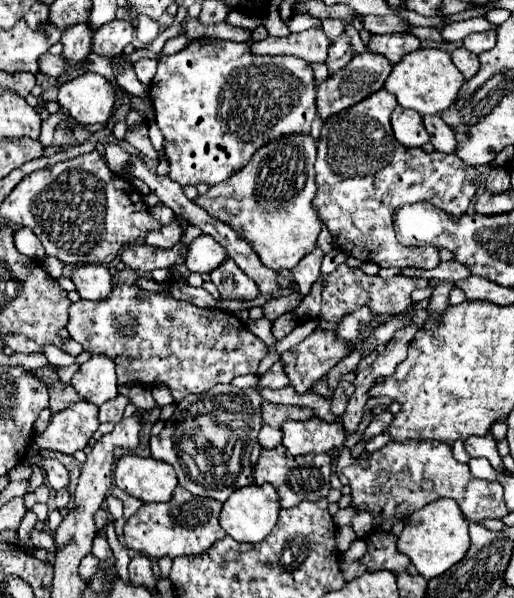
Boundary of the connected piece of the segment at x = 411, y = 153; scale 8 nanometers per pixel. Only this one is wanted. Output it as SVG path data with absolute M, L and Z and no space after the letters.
M382 88L360 104L324 120L316 160L318 190L312 206L326 224L334 248L348 256L360 262L374 262L380 268L426 266L430 270L440 264L438 250L430 244L426 248L402 246L392 226L394 210L404 204L430 202L450 216L462 216L480 186L480 172L454 154L432 152L430 156L422 150L406 150L394 138L388 120L392 108L396 108L396 100Z

